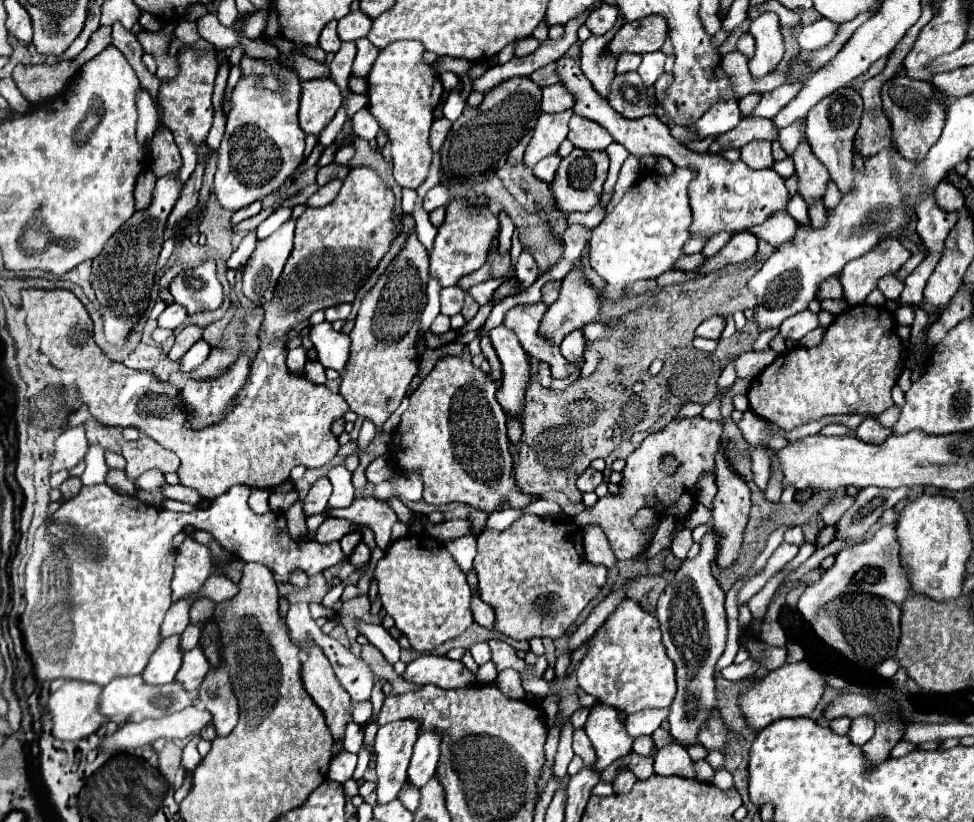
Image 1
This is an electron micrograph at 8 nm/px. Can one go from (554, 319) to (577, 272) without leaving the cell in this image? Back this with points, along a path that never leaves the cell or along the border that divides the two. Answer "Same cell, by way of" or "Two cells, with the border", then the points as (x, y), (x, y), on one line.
Same cell, by way of (566, 295)

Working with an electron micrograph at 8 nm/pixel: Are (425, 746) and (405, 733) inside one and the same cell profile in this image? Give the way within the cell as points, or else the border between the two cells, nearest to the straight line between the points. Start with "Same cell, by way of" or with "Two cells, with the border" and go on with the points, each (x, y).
Two cells, with the border (407, 782), (407, 770), (410, 764), (410, 759), (412, 758), (413, 748), (416, 744), (416, 741), (418, 740), (418, 735), (421, 733), (421, 731)

